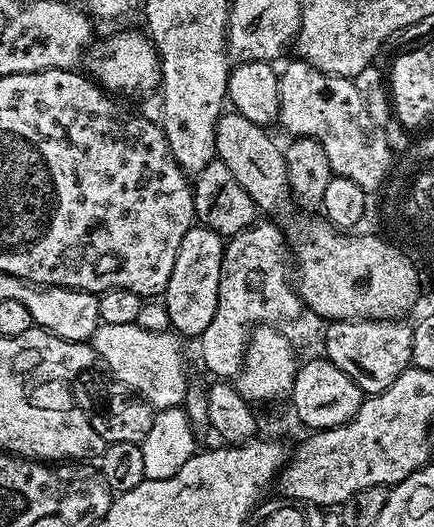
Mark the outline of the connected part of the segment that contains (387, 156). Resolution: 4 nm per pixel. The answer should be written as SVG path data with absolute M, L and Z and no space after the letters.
M292 60L279 74L279 126L289 136L314 138L327 152L334 175L355 180L367 192L380 191L386 185L395 162L385 130L373 119L358 84L352 78L340 78L315 68L309 62Z

